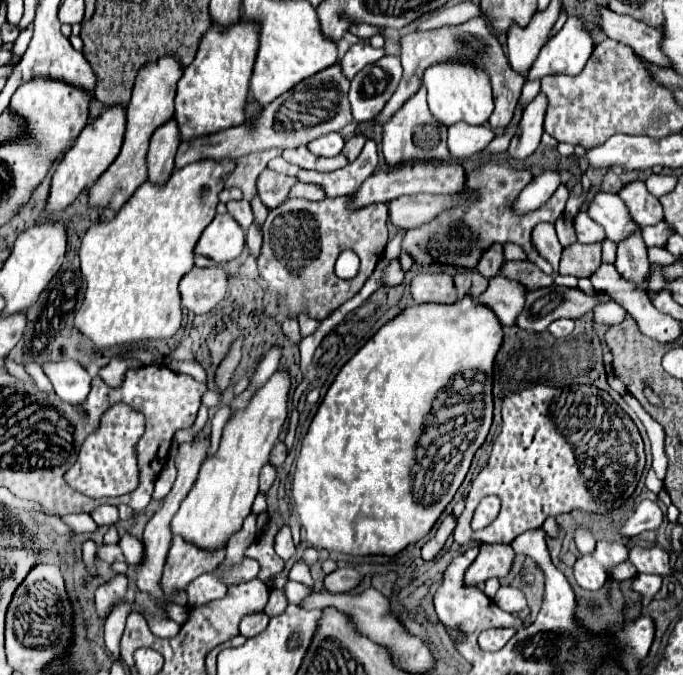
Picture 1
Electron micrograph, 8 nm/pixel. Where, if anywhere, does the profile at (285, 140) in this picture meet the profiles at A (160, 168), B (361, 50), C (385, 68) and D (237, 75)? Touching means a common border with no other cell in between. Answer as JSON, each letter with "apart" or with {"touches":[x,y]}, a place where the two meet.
{"A":{"touches":[175,155]},"B":{"touches":[343,72]},"C":{"touches":[349,101]},"D":{"touches":[214,132]}}

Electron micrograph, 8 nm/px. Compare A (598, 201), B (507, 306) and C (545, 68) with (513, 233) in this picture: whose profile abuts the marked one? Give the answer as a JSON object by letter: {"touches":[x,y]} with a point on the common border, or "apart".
{"A":"apart","B":"apart","C":"apart"}

